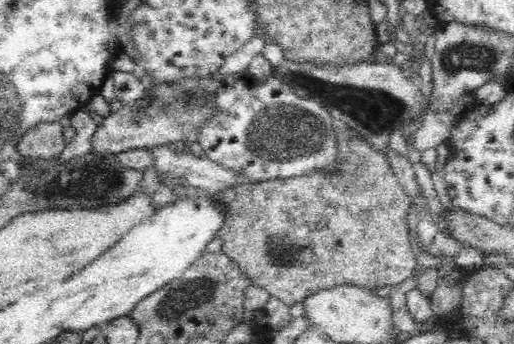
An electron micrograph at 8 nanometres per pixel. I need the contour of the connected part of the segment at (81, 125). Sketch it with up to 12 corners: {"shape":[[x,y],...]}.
{"shape":[[85,107],[70,114],[71,143],[56,160],[63,163],[90,153],[100,124]]}

